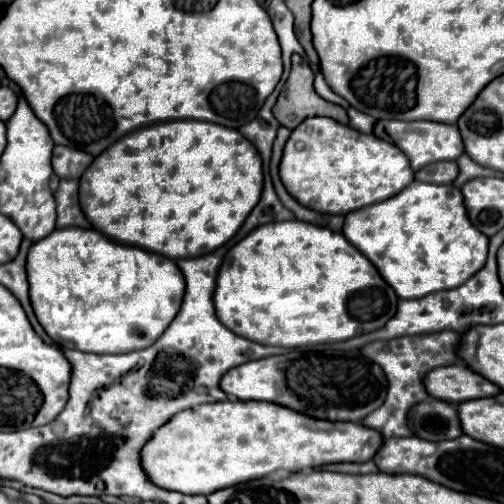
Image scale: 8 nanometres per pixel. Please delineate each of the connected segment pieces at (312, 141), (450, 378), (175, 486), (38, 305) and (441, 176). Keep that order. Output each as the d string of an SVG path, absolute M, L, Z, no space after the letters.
M308 117L288 137L280 161L286 191L304 207L320 213L346 215L400 193L414 181L408 157L376 135L360 133L330 117Z
M462 363L436 367L424 375L424 389L430 397L458 405L468 399L492 397L500 393L500 389L486 381L484 377L476 375Z
M226 399L220 403L204 403L176 413L166 425L154 431L152 439L144 445L140 461L146 477L152 479L160 489L180 491L186 495L210 495L216 489L226 489L228 485L260 479L278 469L294 473L304 467L320 467L326 463L370 461L380 445L380 433L372 433L372 429L364 429L360 423L348 425L332 421L312 421L310 417L300 417L300 413L292 413L290 409L280 409L280 405Z
M80 227L54 229L48 237L32 243L26 271L30 303L46 335L64 349L78 349L84 353L124 354L152 345L180 311L186 289L184 275L172 259L140 247L114 243L96 229Z
M438 161L438 163L430 163L422 169L416 171L416 181L424 181L424 183L452 183L458 175L458 165L456 161Z

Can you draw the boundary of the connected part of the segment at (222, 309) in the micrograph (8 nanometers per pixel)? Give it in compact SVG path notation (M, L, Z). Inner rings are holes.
M296 219L260 225L238 241L224 255L212 295L218 321L232 333L262 345L288 349L346 341L360 333L382 329L396 313L398 303L396 293L392 293L392 287L376 273L376 267L350 245L342 233Z

